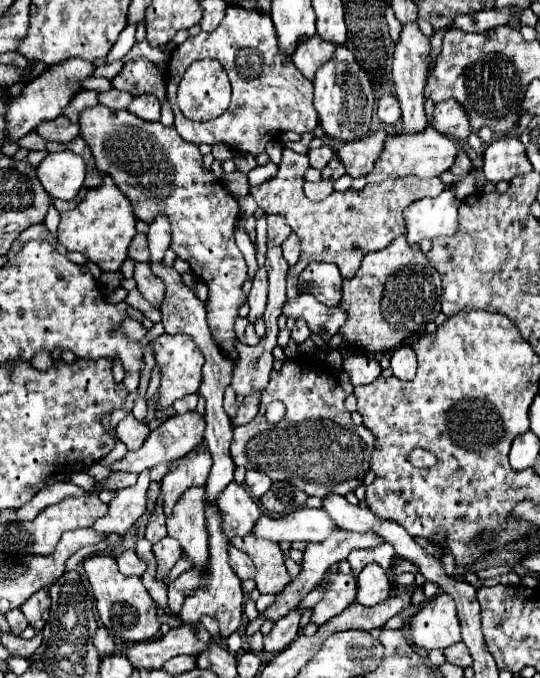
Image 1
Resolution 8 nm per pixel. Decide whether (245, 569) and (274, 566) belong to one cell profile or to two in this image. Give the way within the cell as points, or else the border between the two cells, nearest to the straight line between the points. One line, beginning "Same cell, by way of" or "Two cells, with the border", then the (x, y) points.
Two cells, with the border (229, 544), (237, 547), (240, 551), (244, 551), (244, 553), (247, 553), (252, 558), (257, 571), (255, 580)

